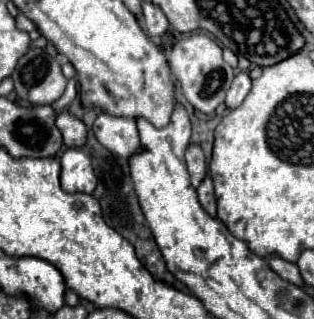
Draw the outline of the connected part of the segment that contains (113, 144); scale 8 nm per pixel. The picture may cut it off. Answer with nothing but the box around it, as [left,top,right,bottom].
[93,114,141,158]

